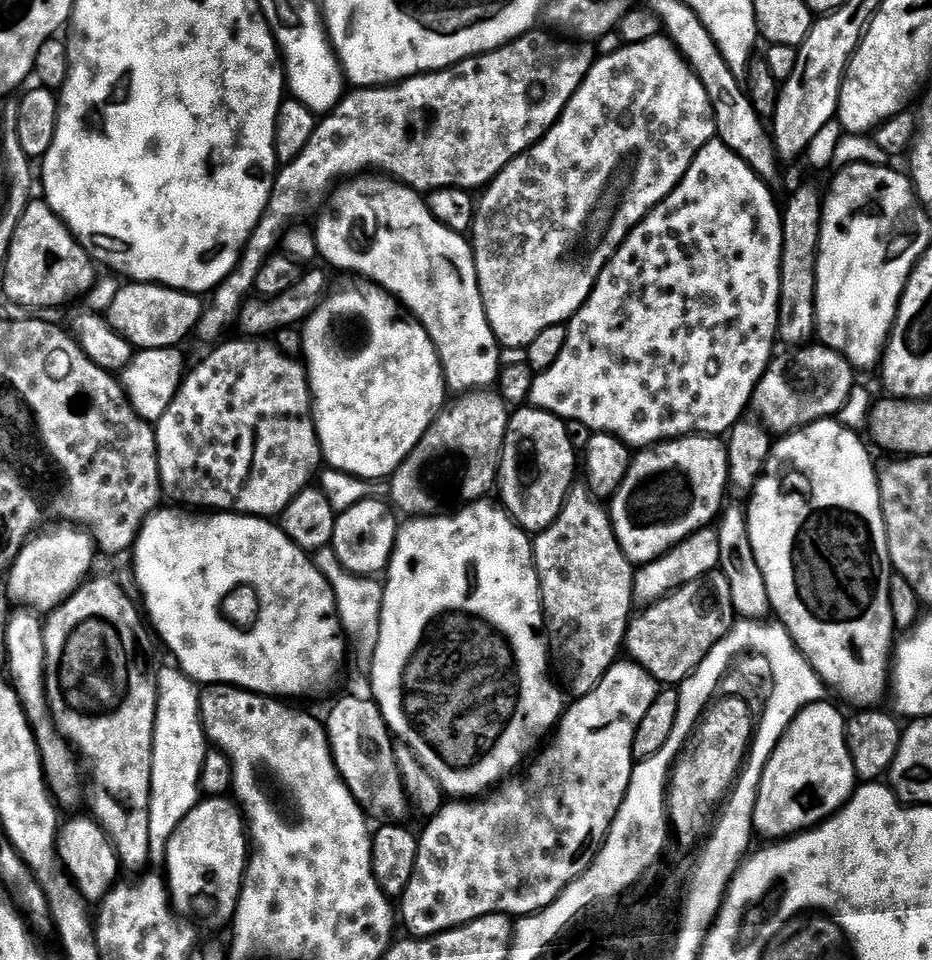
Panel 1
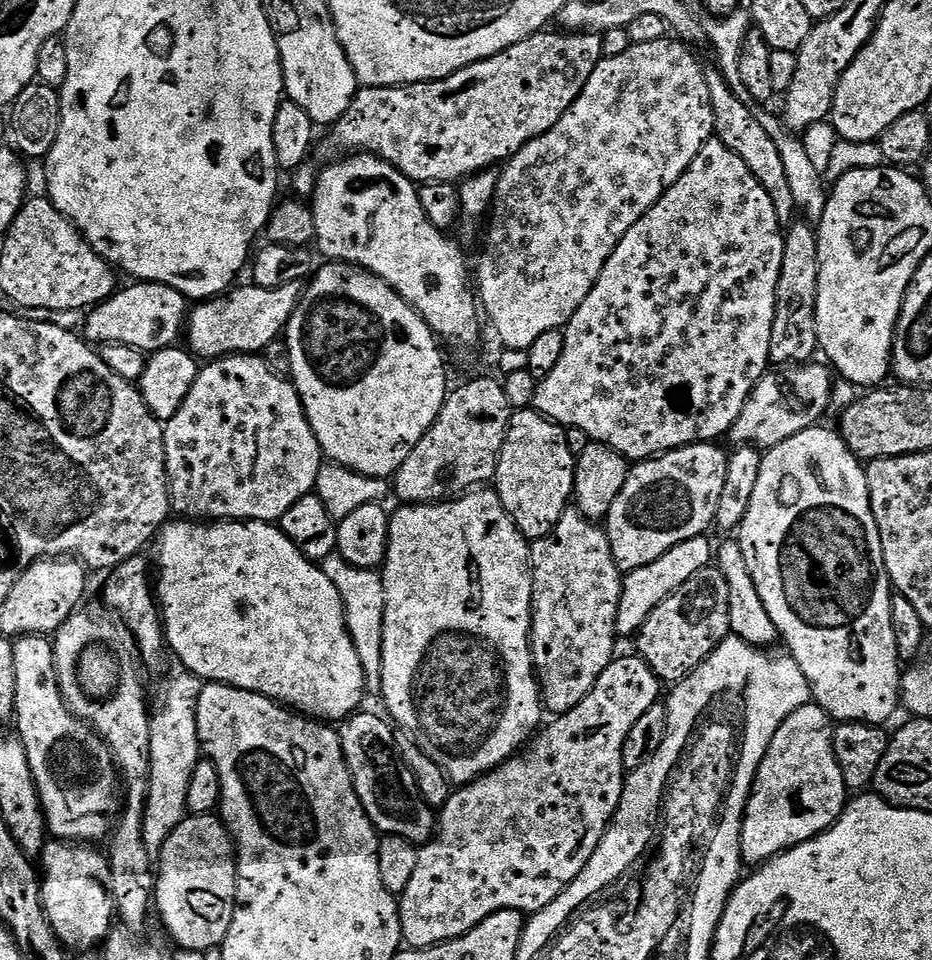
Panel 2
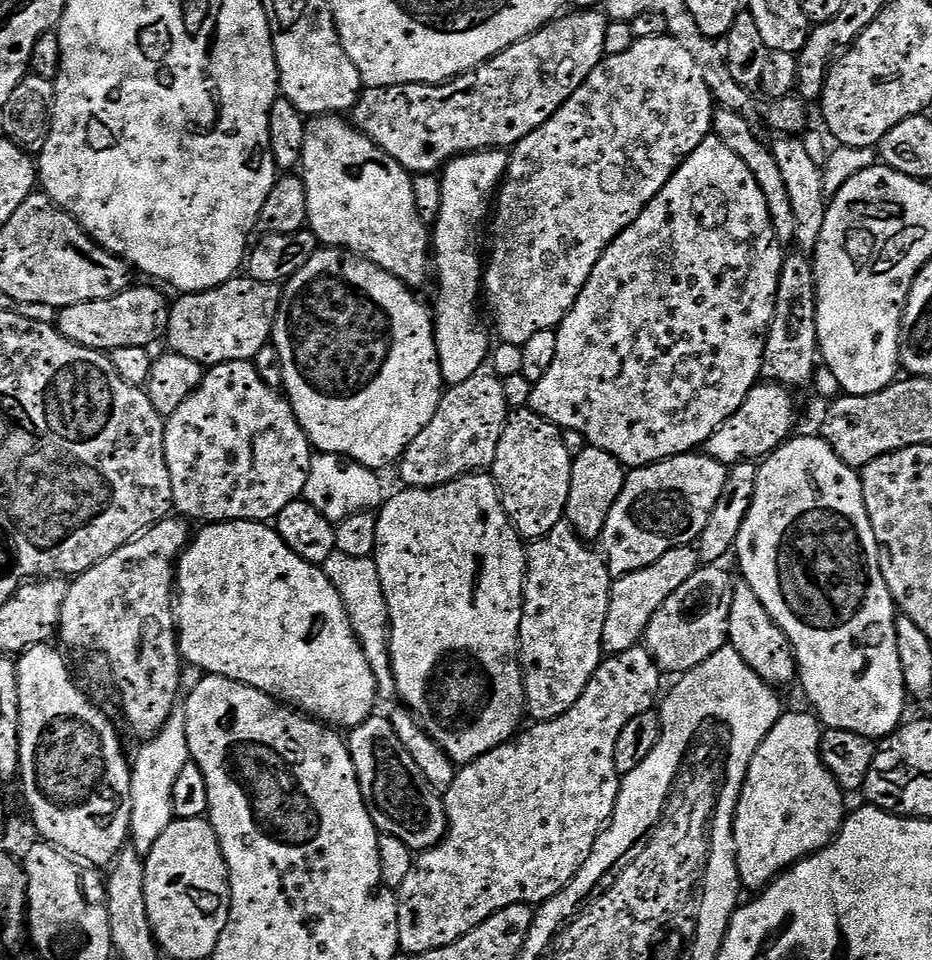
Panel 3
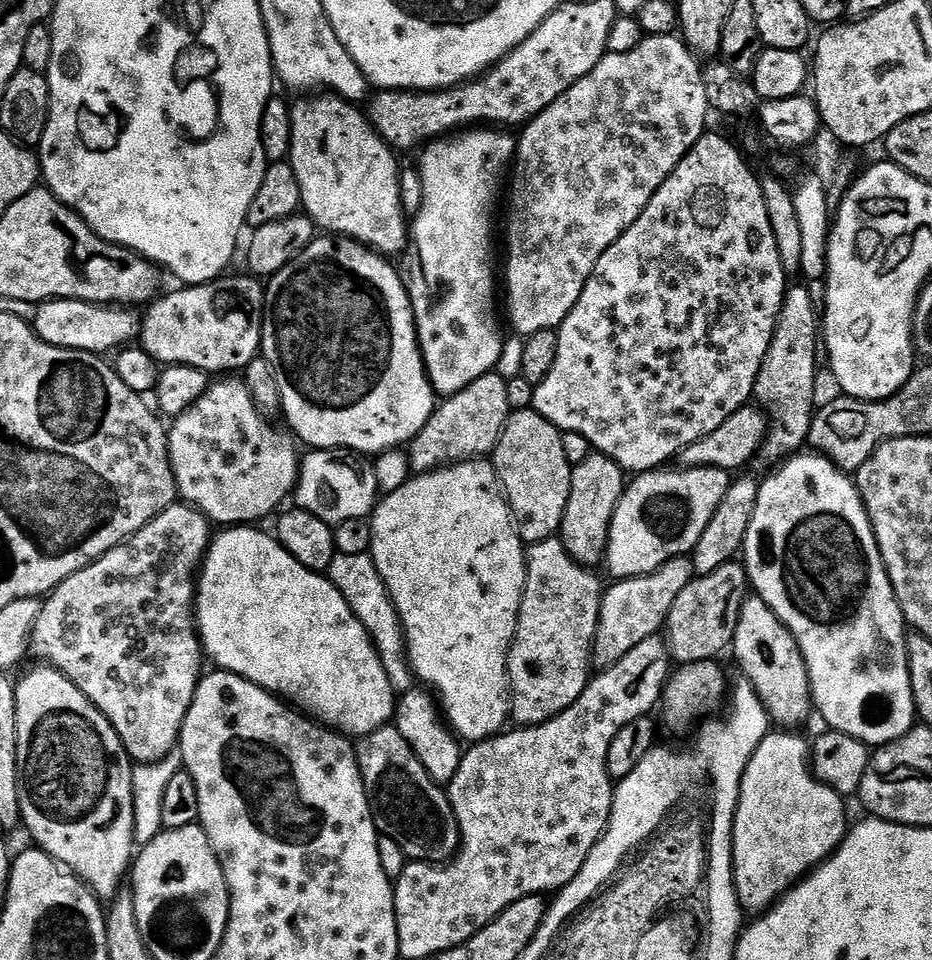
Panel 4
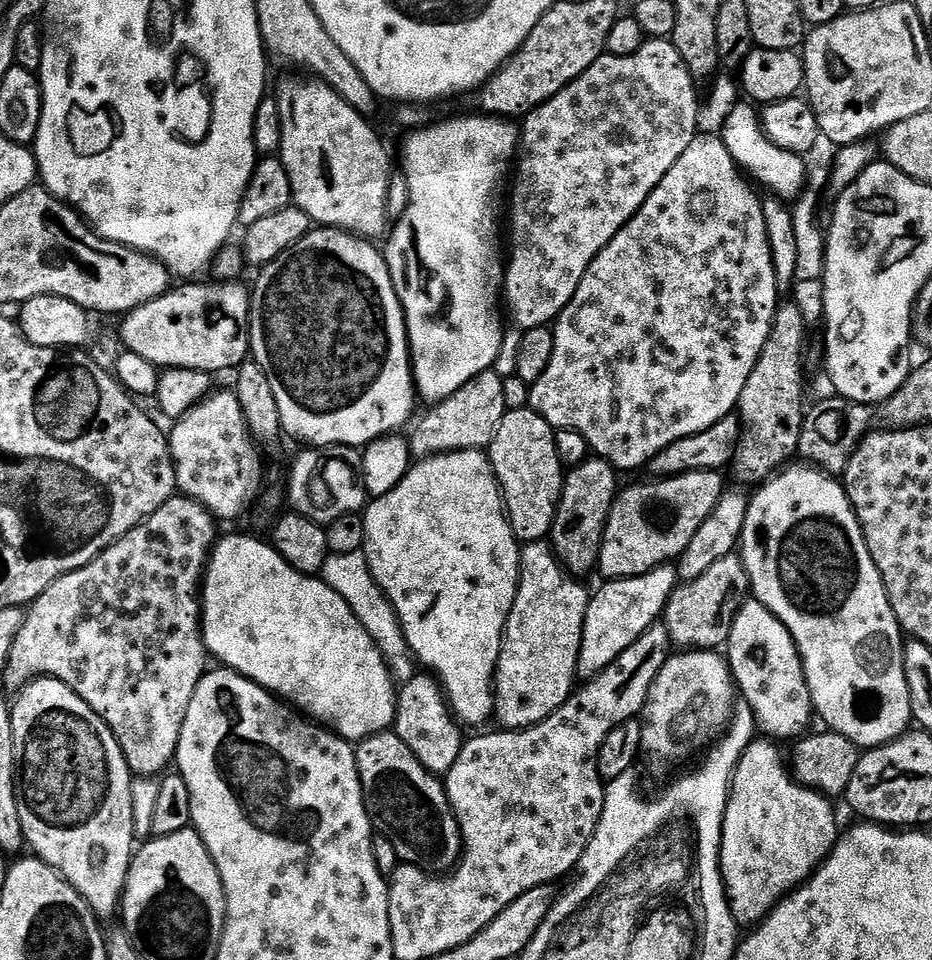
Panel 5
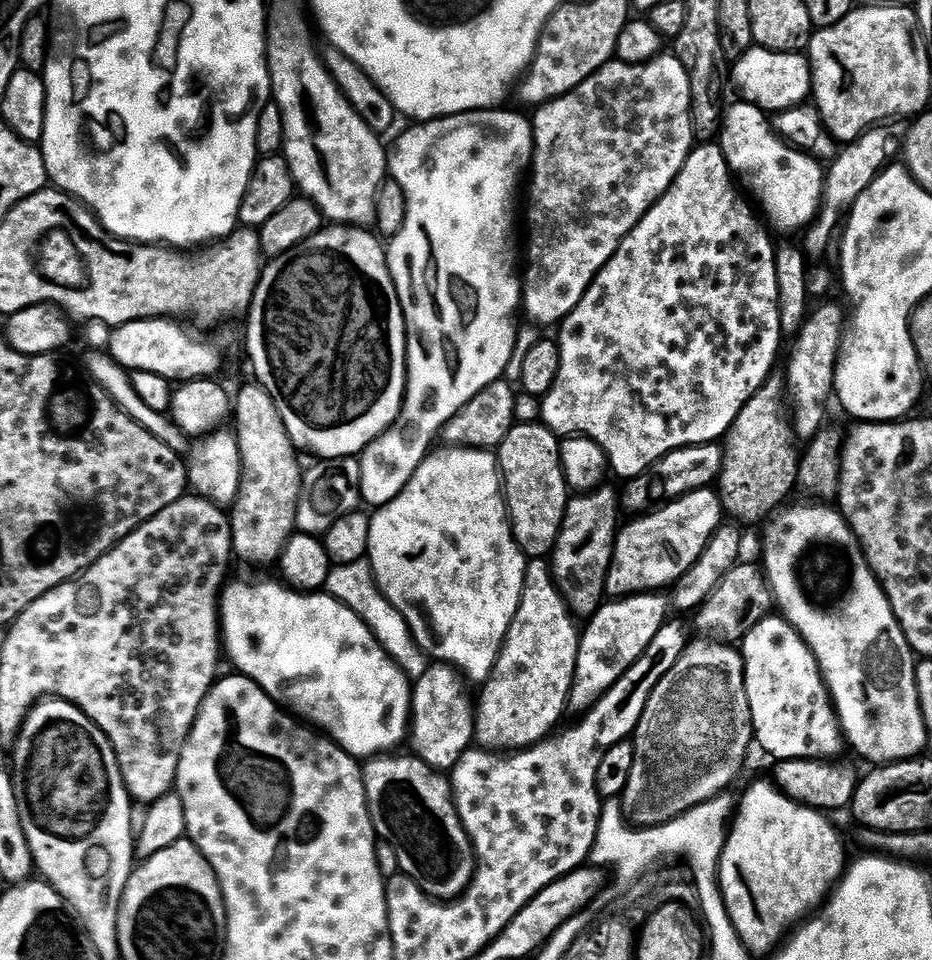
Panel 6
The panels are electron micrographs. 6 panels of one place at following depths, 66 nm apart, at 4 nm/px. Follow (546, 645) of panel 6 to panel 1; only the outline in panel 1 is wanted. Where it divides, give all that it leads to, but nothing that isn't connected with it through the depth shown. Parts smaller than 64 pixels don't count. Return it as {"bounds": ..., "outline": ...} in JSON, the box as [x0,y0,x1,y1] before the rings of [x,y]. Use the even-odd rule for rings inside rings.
{"bounds":[532,482,634,697],"outline":[[[576,482],[565,498],[556,521],[535,537],[532,553],[536,559],[540,597],[544,603],[546,639],[553,661],[560,660],[566,675],[572,679],[572,688],[577,697],[590,694],[598,682],[617,663],[616,656],[626,644],[628,626],[633,619],[634,601],[632,582],[634,566],[622,554],[622,546],[616,537],[609,509],[592,495],[587,483]]]}

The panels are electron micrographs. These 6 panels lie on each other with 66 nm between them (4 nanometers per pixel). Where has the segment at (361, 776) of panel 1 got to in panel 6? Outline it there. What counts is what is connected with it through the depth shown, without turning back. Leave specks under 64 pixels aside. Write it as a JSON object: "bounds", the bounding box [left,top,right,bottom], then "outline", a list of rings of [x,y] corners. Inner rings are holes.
{"bounds":[362,754,478,898],"outline":[[[384,754],[379,758],[369,759],[362,768],[366,802],[377,837],[390,838],[394,852],[397,854],[399,871],[409,876],[411,880],[418,881],[428,895],[437,898],[459,897],[472,881],[478,867],[478,857],[472,851],[472,839],[464,829],[464,823],[460,821],[456,809],[456,802],[452,799],[449,777],[437,772],[414,754],[392,755],[396,754]]]}

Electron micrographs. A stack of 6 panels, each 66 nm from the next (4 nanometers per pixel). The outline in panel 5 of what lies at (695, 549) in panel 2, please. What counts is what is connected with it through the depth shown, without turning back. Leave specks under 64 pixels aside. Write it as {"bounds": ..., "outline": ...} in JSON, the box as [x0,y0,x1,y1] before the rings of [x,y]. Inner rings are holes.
{"bounds":[577,564,680,680],"outline":[[[670,564],[661,565],[641,577],[607,581],[600,592],[591,597],[580,647],[577,675],[584,680],[602,674],[616,663],[621,654],[634,645],[665,615],[668,603],[675,595],[680,582],[679,571]]]}

